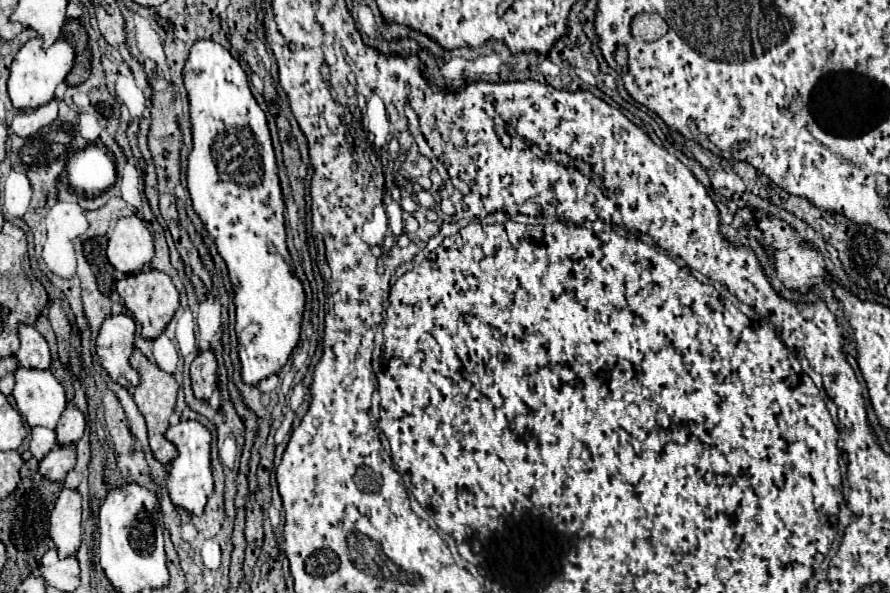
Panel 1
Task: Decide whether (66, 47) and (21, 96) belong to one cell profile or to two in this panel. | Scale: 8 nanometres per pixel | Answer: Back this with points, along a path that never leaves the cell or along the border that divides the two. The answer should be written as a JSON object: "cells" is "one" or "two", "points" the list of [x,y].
{"cells":"one","points":[[41,74]]}

